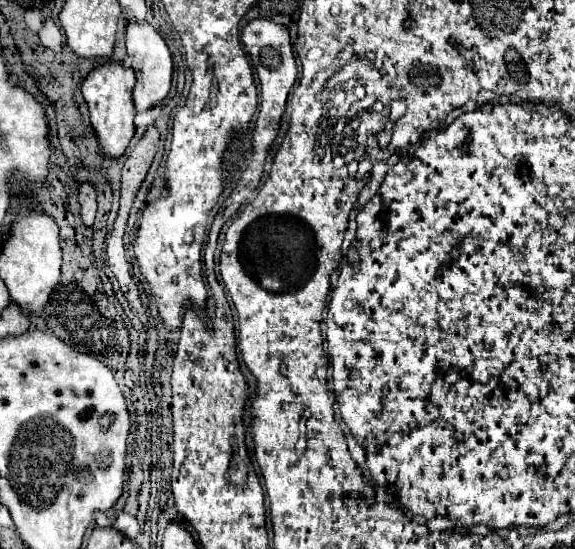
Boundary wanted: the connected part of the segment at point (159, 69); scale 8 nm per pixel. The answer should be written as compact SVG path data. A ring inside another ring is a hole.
M134 21L126 25L126 51L130 67L136 71L136 85L134 85L136 109L146 111L150 107L156 107L168 95L172 85L172 57L164 39L150 23Z

